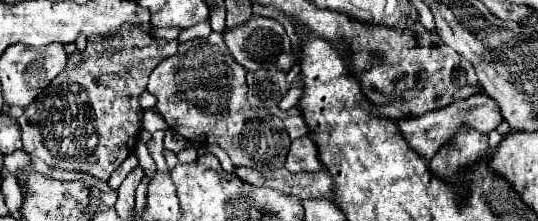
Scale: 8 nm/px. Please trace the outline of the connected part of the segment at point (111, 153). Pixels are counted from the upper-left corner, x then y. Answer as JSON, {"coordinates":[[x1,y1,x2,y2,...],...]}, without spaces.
{"coordinates":[[122,25,120,33,114,37,102,39,94,35,88,39,88,47,84,51,74,51,68,55,66,69,24,109,24,115,18,119,22,129,24,151,42,159,52,169,64,171,82,171,96,179,106,181,110,173,122,165,122,161,134,153,138,131,140,131,140,115,138,115,138,97,146,91,146,83,150,73,178,51,178,41,152,39,148,33,138,29,136,25]]}

